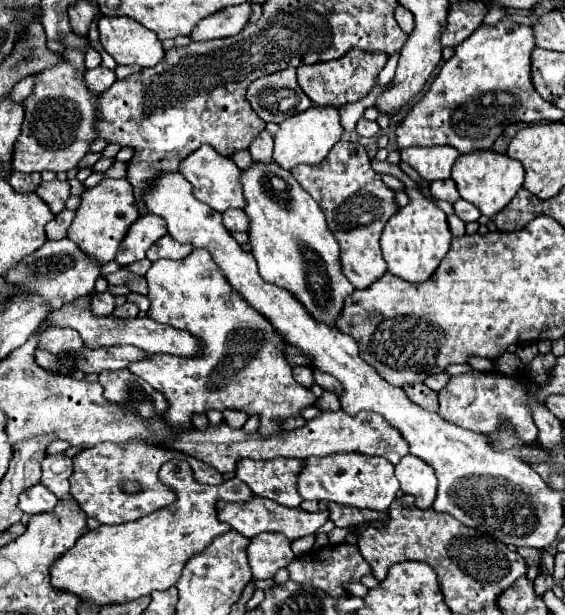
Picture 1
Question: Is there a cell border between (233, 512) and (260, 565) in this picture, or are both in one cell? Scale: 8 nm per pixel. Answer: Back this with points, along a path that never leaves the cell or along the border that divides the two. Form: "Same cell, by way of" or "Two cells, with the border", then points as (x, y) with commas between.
Two cells, with the border (250, 538), (256, 537), (261, 533), (273, 532), (282, 533), (283, 535), (286, 535), (286, 538), (289, 539), (289, 541), (291, 542)

